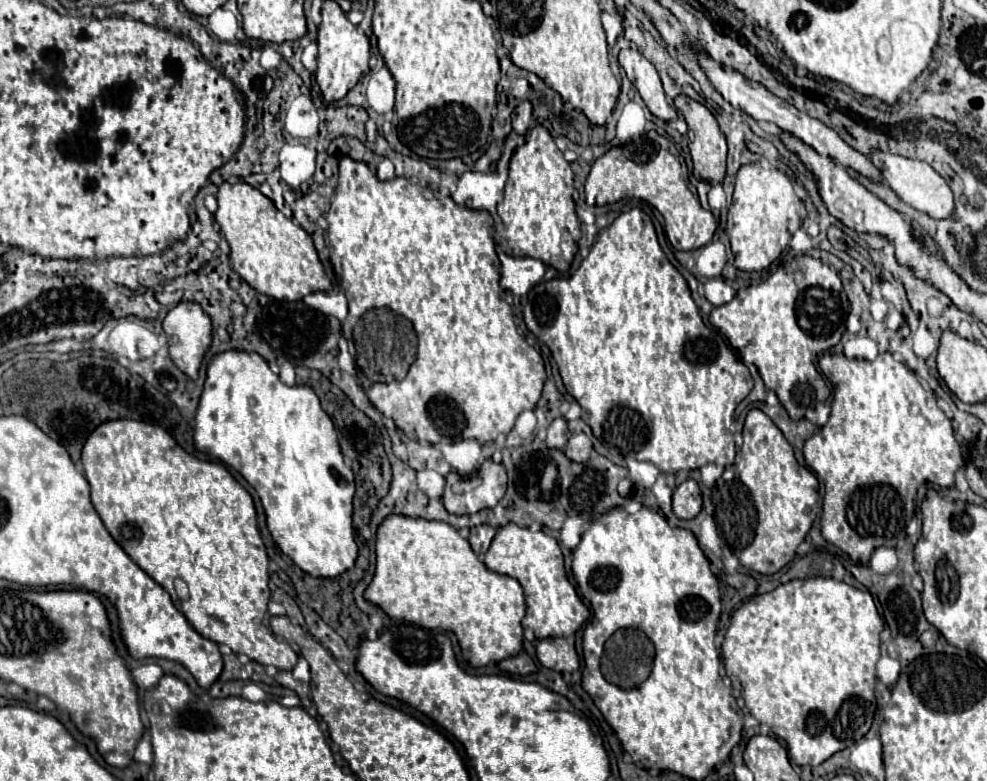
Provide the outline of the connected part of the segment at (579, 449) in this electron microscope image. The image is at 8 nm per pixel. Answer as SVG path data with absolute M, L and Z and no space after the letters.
M573 432L567 440L565 456L573 462L587 462L591 456L591 450L593 450L591 440L583 432Z

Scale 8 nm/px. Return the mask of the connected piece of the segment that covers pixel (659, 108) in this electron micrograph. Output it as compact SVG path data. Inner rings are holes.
M621 50L619 52L619 64L627 72L627 78L633 82L633 86L639 90L645 106L661 120L675 120L677 110L671 108L665 100L665 92L659 80L659 74L655 66L637 50Z

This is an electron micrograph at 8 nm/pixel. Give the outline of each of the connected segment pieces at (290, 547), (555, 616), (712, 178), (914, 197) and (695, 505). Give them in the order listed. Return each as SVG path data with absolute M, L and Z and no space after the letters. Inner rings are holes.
M225 350L221 354L215 354L207 366L207 378L205 378L205 386L203 386L203 394L199 398L199 406L195 412L195 448L203 454L211 454L215 458L219 458L221 462L225 462L227 466L235 468L239 474L243 474L243 478L257 490L261 504L265 508L267 514L267 526L269 532L273 536L273 540L277 542L277 546L303 570L309 572L311 576L321 576L321 578L335 578L339 574L343 574L345 570L353 568L355 558L357 558L357 544L353 538L353 526L351 526L351 512L353 512L353 494L355 494L355 478L351 468L345 464L341 448L339 448L339 440L337 440L337 432L335 426L331 422L331 418L325 414L325 410L321 408L321 402L317 398L317 394L309 388L309 386L287 386L279 380L277 374L271 372L269 364L257 354L257 352L241 352L241 350Z
M507 524L499 528L497 536L493 538L485 554L485 564L489 570L507 574L521 582L527 602L523 628L531 628L539 640L549 636L571 636L581 628L583 622L587 622L589 608L581 602L575 588L567 580L563 568L563 554L553 536L541 530L531 532L517 524Z
M677 96L675 98L675 108L685 116L689 132L693 134L693 140L689 144L691 158L693 158L693 174L699 180L705 180L709 184L719 184L725 178L725 160L727 160L727 142L725 134L719 130L719 124L715 116L701 104L691 100L689 96Z
M873 150L869 158L871 158L873 166L883 174L883 178L891 186L891 190L905 204L909 204L915 210L925 212L925 214L929 214L933 218L939 218L939 220L949 218L953 214L953 192L947 186L947 182L927 162L911 160L911 158L905 158L905 156L899 156L899 154L881 152L881 150Z
M685 480L673 492L673 512L677 518L691 520L701 512L701 490L695 480Z

